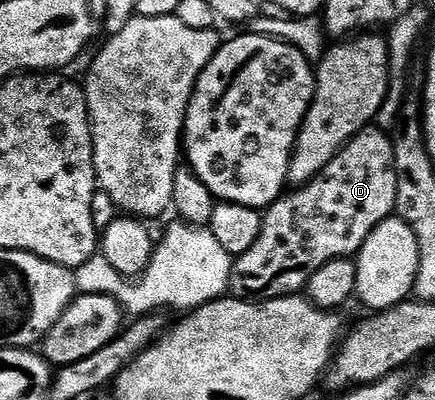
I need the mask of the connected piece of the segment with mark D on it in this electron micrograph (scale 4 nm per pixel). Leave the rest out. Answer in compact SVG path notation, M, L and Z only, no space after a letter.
M369 126L345 144L344 149L309 184L293 187L266 209L258 242L254 242L246 254L233 259L231 295L238 300L259 302L283 300L286 296L303 293L310 278L322 270L326 262L355 257L368 235L395 213L397 190L392 136L379 127Z

